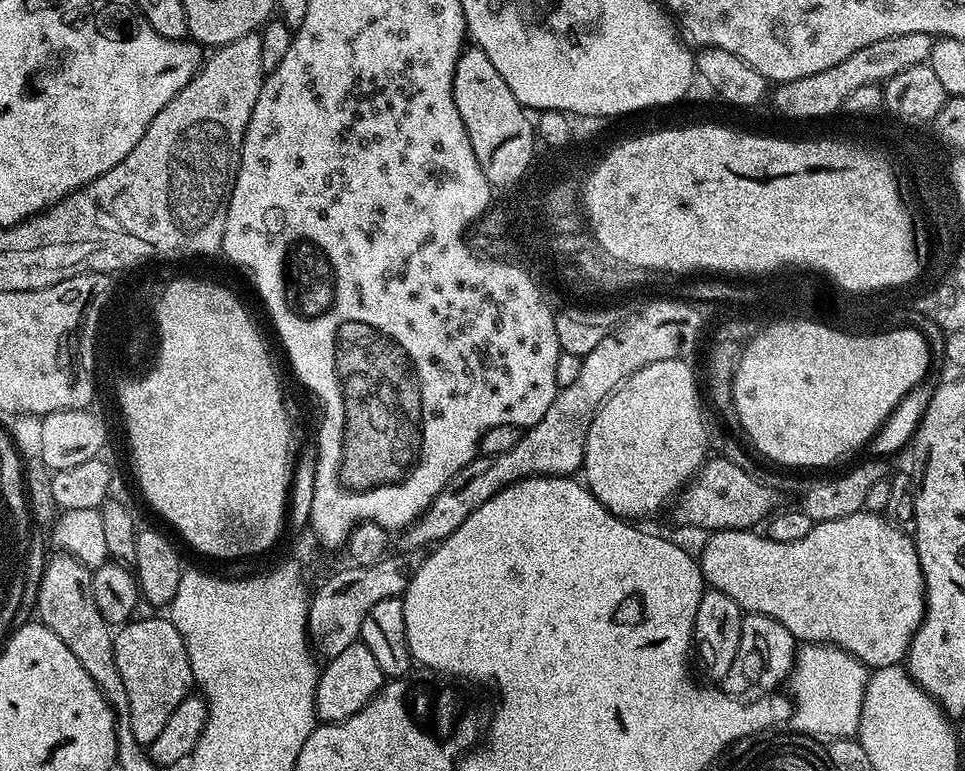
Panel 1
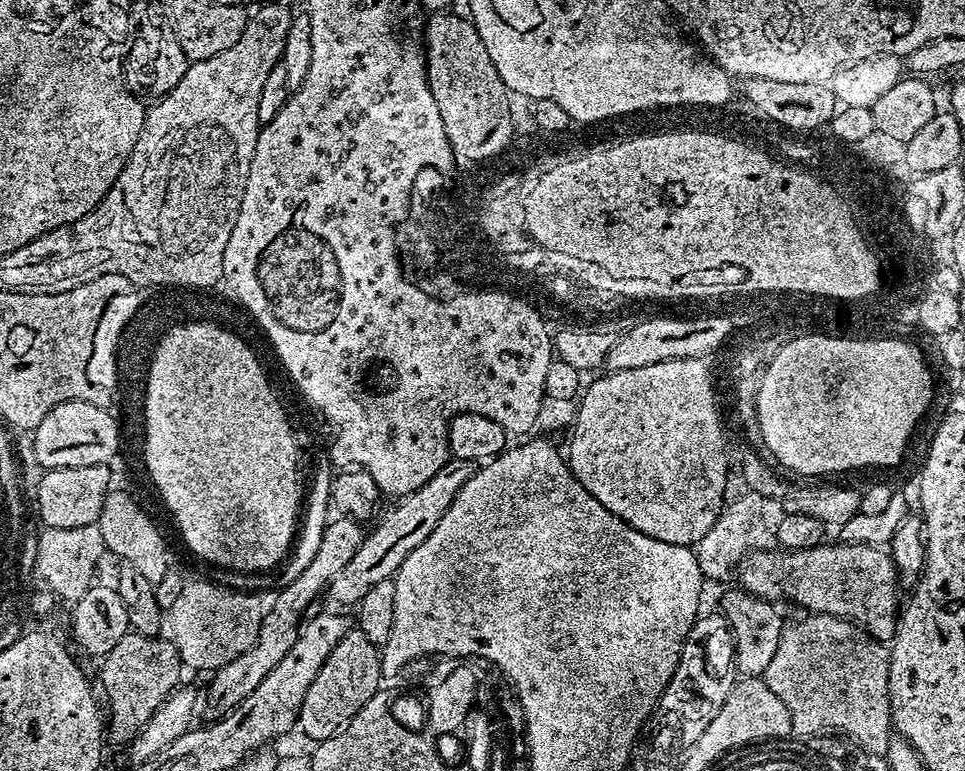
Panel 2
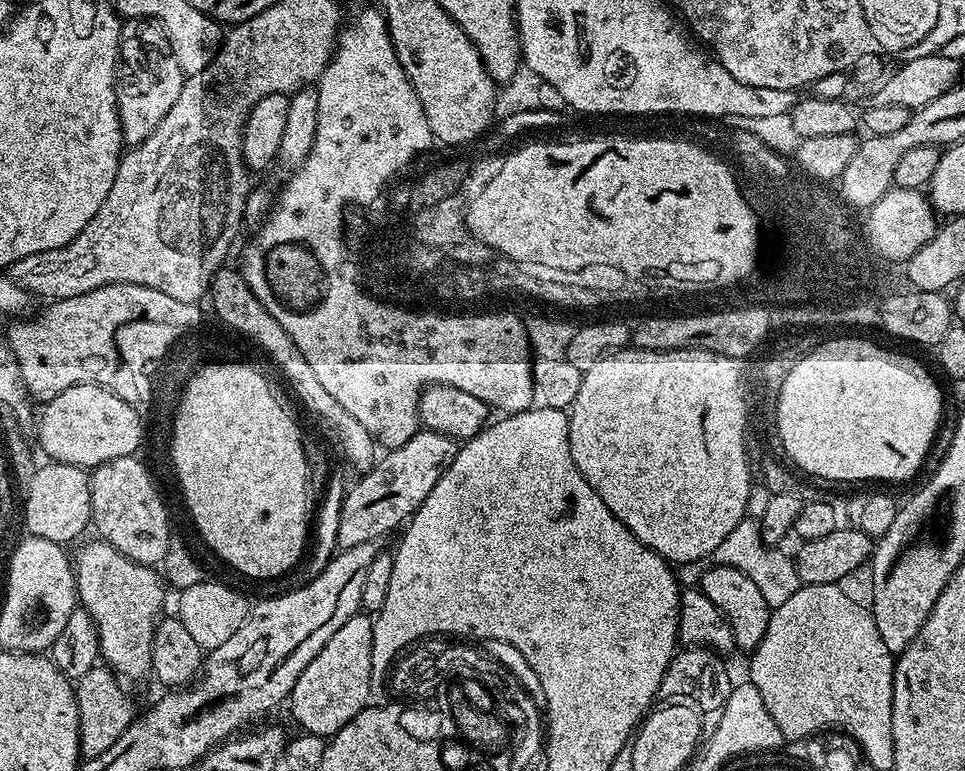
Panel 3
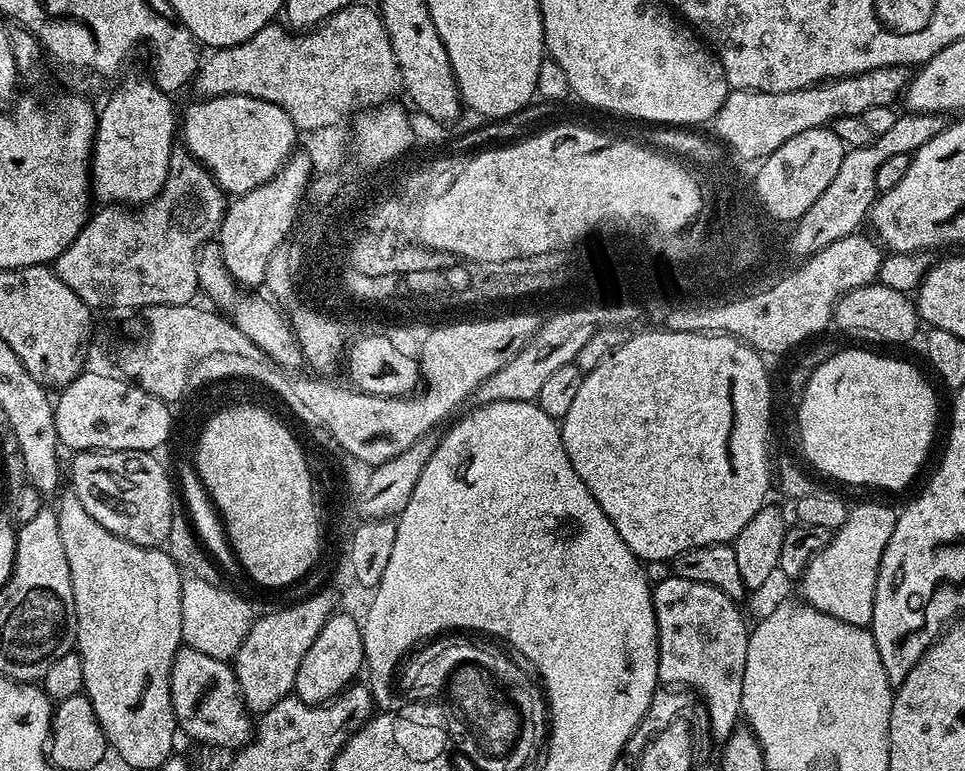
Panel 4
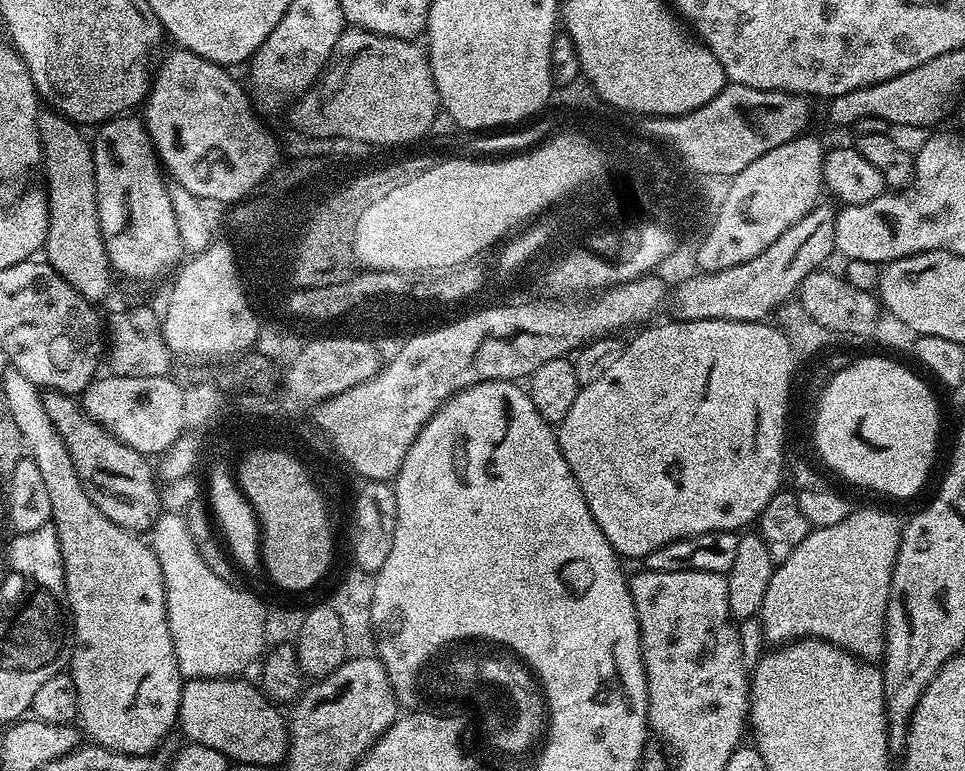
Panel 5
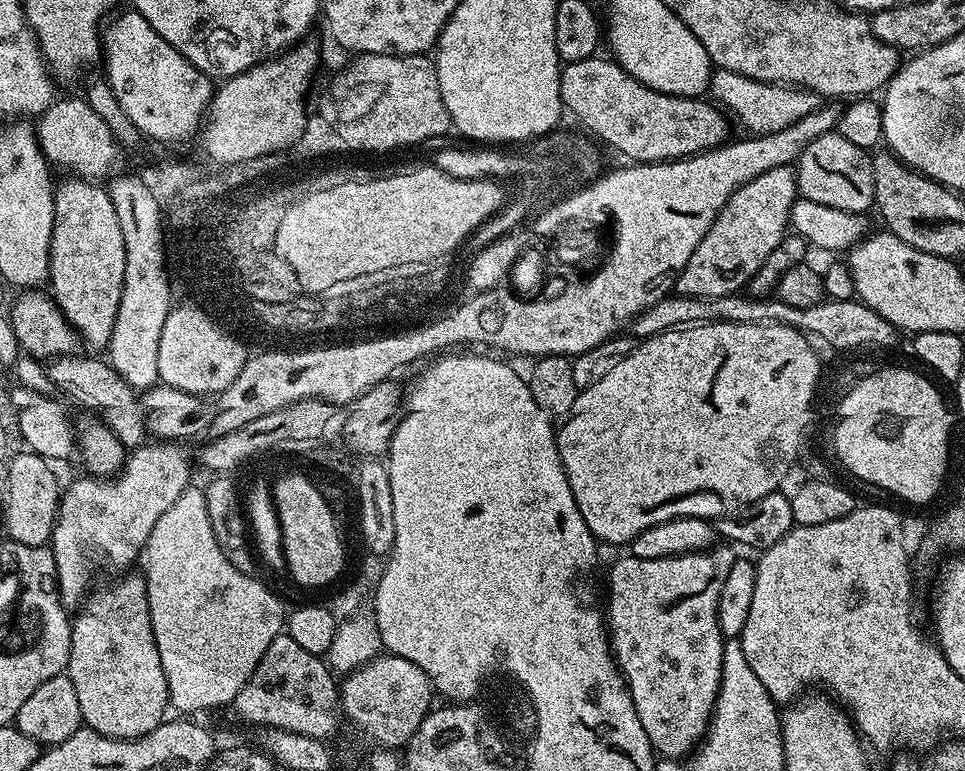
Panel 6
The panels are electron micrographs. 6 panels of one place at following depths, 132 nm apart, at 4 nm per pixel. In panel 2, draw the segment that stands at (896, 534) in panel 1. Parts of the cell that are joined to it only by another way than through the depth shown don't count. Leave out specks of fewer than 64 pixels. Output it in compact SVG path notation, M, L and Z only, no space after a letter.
M825 542L806 550L751 552L738 565L739 587L760 600L793 600L809 613L821 612L850 620L873 638L891 641L896 634L902 600L896 597L898 573L891 555L874 545Z

